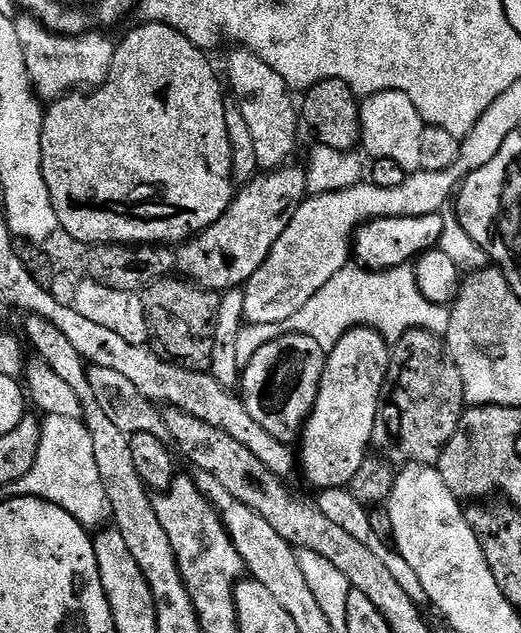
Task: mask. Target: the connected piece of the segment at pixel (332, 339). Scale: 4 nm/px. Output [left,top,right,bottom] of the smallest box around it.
[237,264,451,368]

